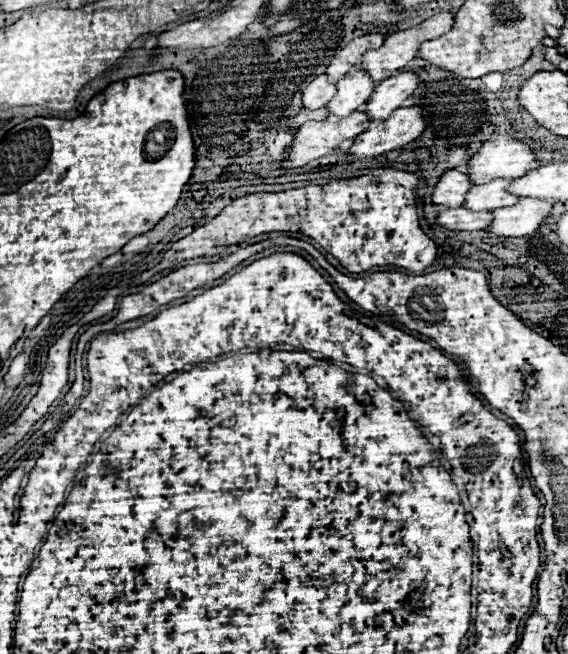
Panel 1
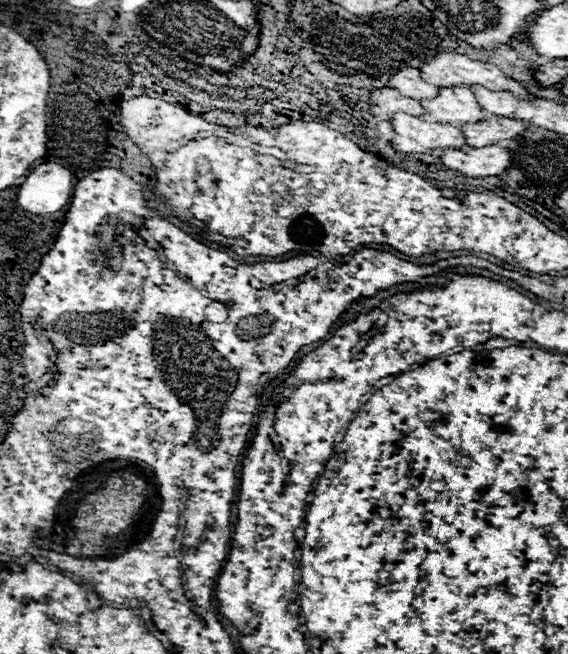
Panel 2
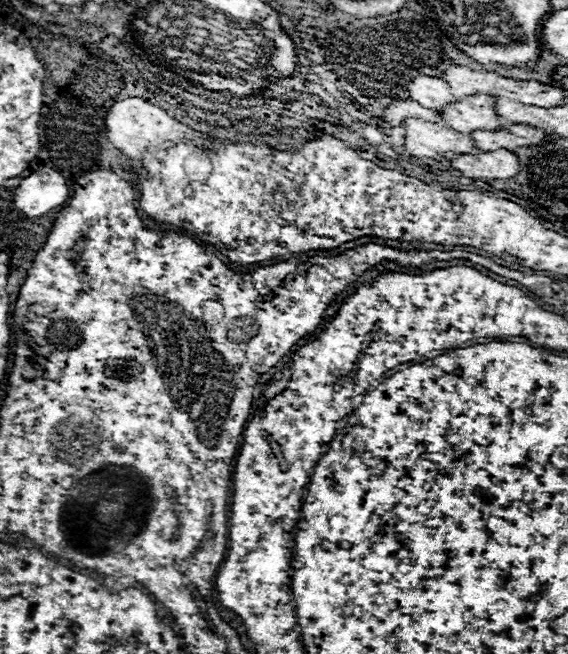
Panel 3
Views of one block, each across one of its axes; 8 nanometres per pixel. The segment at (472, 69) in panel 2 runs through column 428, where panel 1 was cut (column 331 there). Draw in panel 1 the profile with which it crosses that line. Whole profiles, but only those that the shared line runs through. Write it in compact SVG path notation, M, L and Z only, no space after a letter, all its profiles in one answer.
M366 34L360 38L354 38L348 42L342 50L338 50L332 58L332 62L326 68L328 82L338 82L352 66L360 64L360 58L366 50L374 50L376 46L382 46L384 36L382 34Z

